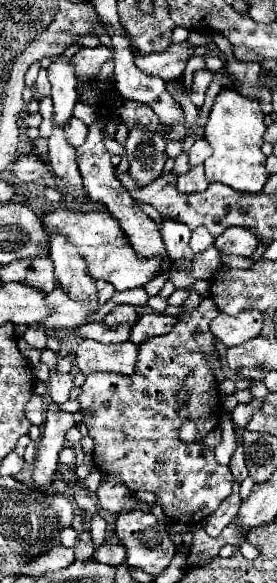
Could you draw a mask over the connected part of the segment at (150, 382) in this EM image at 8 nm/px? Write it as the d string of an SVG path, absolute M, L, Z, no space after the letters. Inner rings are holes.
M210 297L202 299L196 309L184 311L178 317L172 333L138 345L136 373L128 377L92 373L86 377L78 397L80 411L88 411L84 415L88 435L96 441L92 451L94 465L102 473L116 475L130 491L154 493L164 513L186 525L202 523L232 493L232 473L216 463L214 451L204 445L186 445L178 439L182 419L192 419L202 435L220 425L222 403L216 377L196 341L198 333L210 331L210 321L216 315L214 301ZM180 385L190 393L182 409L176 403Z

